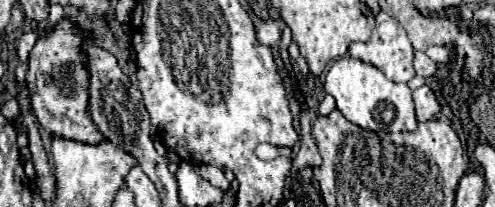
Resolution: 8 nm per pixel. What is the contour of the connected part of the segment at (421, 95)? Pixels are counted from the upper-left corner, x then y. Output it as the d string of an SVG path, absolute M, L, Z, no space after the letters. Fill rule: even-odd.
M422 85L420 89L416 89L414 93L414 103L416 103L416 117L420 123L432 119L438 111L440 111L440 103L436 99L436 95L432 93L430 87Z

